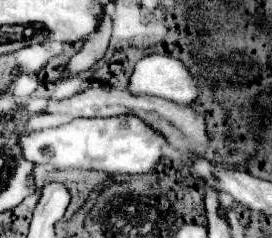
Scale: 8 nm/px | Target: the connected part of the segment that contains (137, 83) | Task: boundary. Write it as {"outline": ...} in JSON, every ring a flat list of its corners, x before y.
{"outline":[[151,54,139,60,127,90,133,94,161,96,177,104,193,104,201,94,199,78,181,60,163,54]]}

